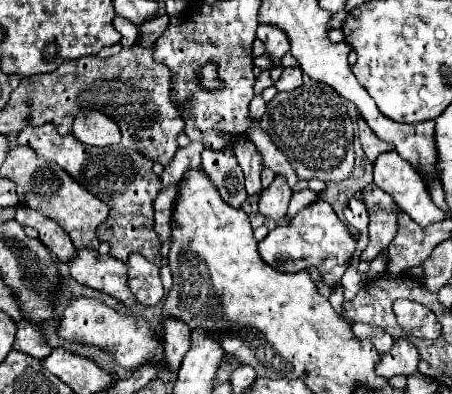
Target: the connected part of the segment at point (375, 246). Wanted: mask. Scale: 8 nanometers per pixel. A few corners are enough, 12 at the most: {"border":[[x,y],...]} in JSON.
{"border":[[376,184],[364,188],[370,244],[360,260],[372,262],[396,236],[398,210]]}

